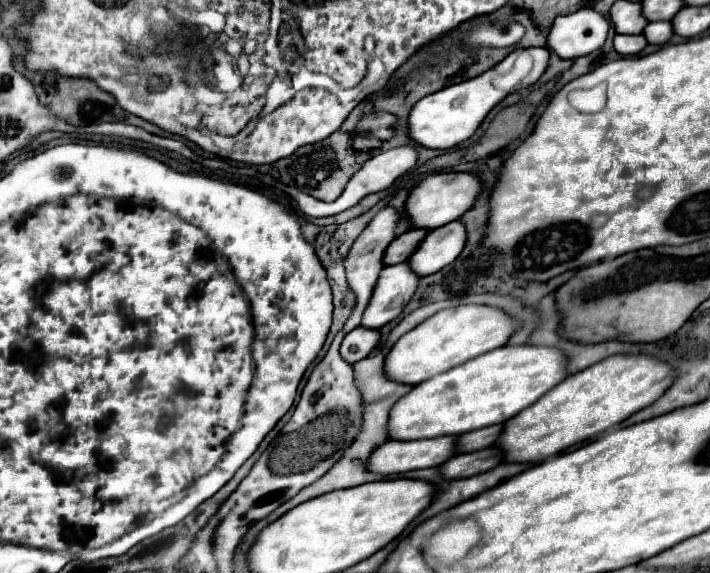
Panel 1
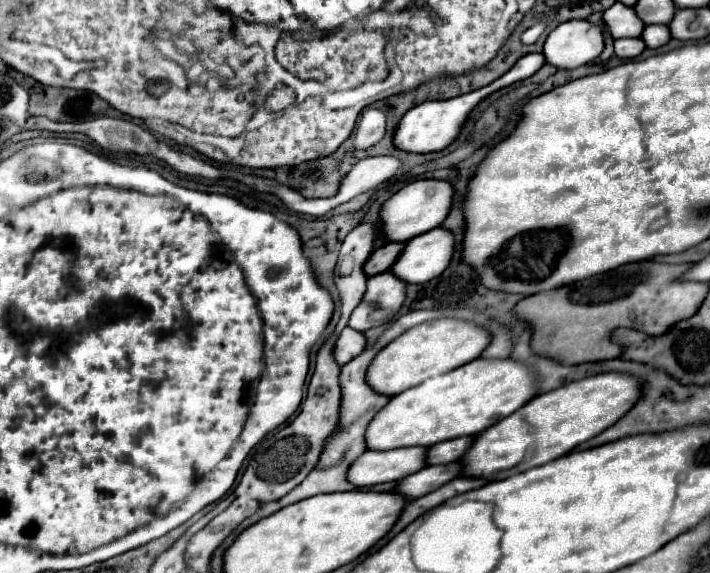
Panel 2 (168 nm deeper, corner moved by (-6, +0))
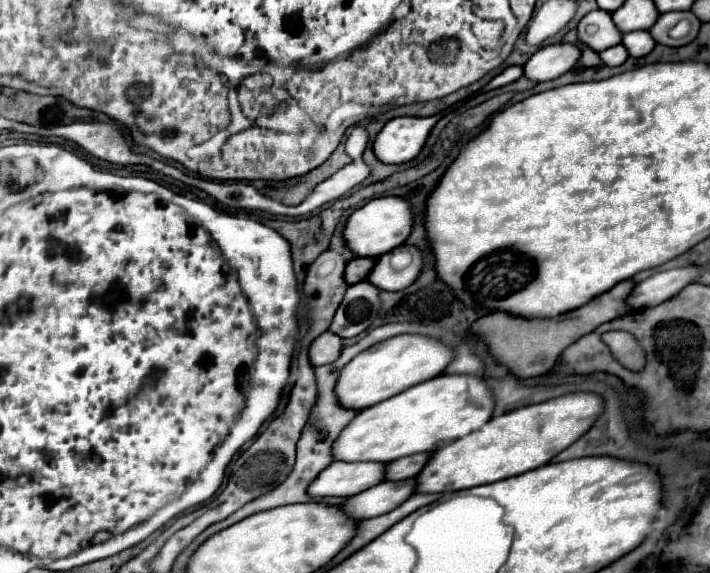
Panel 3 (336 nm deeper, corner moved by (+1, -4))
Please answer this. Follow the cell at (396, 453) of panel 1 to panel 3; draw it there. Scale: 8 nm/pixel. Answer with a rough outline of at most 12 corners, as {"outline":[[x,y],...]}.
{"outline":[[336,461],[308,487],[352,497],[386,479],[384,463]]}

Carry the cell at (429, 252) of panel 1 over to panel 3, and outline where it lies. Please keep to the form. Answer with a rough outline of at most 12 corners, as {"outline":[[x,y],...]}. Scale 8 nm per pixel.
{"outline":[[400,245],[376,259],[370,283],[382,291],[410,287],[422,251]]}

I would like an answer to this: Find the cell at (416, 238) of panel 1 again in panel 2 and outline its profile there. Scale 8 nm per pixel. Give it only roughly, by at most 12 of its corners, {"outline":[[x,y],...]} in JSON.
{"outline":[[403,243],[375,249],[363,267],[367,277],[389,271]]}

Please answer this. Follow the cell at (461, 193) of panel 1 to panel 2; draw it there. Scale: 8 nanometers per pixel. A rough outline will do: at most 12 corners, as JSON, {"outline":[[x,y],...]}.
{"outline":[[413,181],[381,205],[391,243],[439,227],[451,183]]}

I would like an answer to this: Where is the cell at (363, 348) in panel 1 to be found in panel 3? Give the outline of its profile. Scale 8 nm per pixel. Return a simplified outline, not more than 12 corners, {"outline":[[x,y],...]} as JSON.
{"outline":[[326,331],[310,345],[314,367],[330,365],[344,349],[342,339]]}

